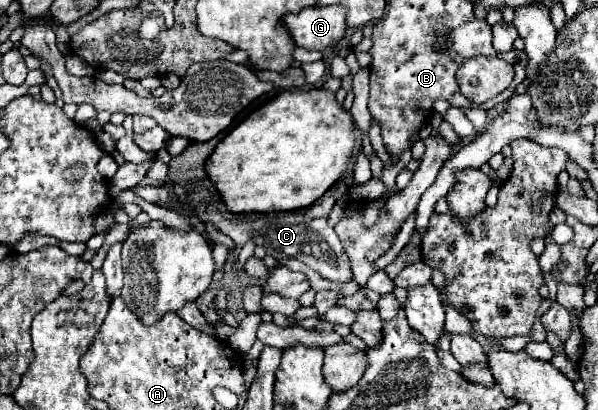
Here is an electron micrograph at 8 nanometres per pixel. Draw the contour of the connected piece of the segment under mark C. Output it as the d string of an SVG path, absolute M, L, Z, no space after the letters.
M197 185L189 193L191 207L199 213L199 219L213 223L221 233L229 235L239 247L247 241L253 241L255 245L263 245L267 249L267 255L287 261L287 259L299 259L311 269L315 269L323 279L329 281L351 281L353 271L349 269L349 259L345 257L345 249L341 241L337 239L335 231L327 225L327 219L305 219L299 213L255 213L251 215L231 215L221 201L221 195L213 187Z

